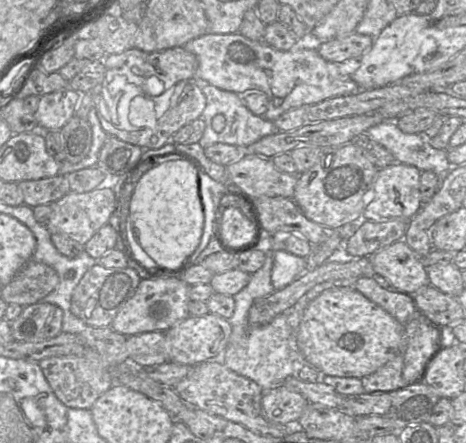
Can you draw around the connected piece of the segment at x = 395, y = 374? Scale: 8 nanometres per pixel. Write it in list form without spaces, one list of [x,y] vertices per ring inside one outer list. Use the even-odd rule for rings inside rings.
[[[398,354],[372,374],[361,378],[365,393],[391,392],[408,386],[402,377],[403,354]]]

